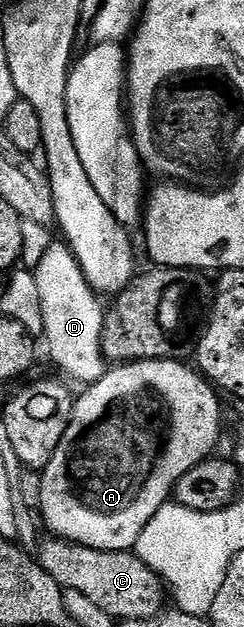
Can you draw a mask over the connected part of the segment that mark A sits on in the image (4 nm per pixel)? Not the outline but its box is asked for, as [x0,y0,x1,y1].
[40,357,222,551]

